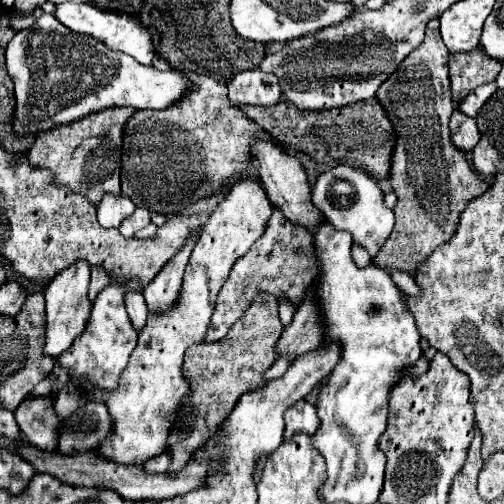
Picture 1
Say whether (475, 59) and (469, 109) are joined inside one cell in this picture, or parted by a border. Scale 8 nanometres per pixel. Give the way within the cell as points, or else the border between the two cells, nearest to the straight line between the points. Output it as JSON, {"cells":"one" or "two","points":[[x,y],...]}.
{"cells":"two","points":[[461,103],[462,100],[464,100],[465,95],[468,95],[474,88],[477,88],[482,84],[488,84],[488,82],[496,81]]}

